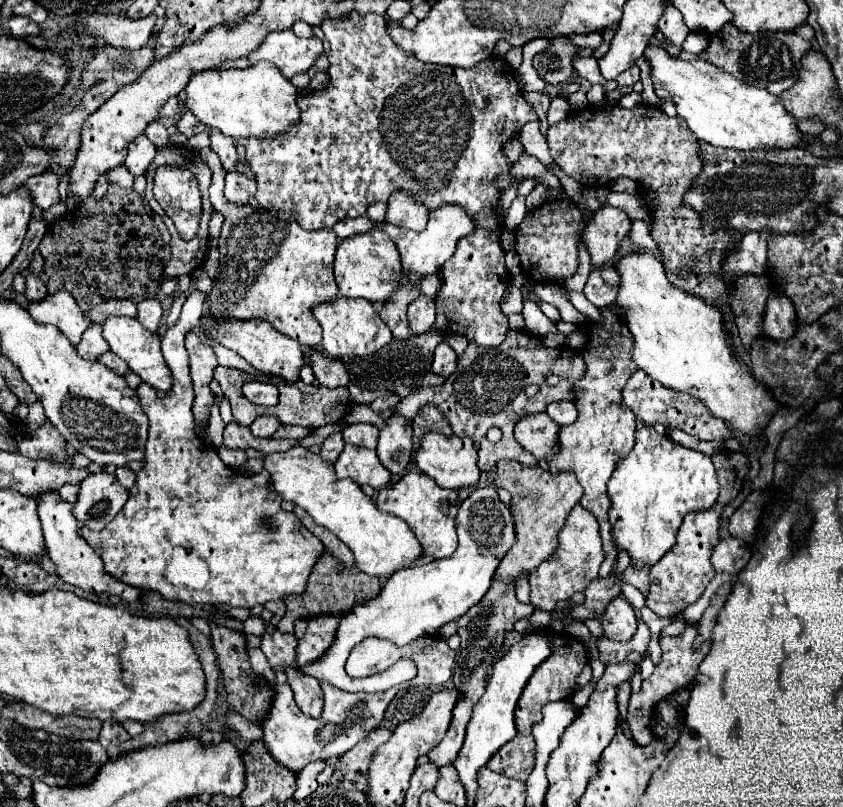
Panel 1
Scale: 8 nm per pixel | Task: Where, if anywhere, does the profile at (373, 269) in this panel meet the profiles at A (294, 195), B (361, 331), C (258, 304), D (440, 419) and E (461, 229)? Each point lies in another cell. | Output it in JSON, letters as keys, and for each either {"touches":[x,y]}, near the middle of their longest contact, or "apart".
{"A":"apart","B":{"touches":[359,297]},"C":{"touches":[333,271]},"D":"apart","E":{"touches":[395,246]}}

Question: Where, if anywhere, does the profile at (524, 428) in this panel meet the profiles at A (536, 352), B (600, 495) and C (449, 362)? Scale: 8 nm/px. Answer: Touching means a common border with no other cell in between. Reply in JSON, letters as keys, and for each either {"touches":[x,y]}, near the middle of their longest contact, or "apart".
{"A":{"touches":[517,440]},"B":{"touches":[556,444]},"C":"apart"}

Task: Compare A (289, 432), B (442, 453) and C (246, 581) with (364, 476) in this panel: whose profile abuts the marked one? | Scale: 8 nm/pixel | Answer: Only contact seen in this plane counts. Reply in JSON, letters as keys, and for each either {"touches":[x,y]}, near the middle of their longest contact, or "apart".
{"A":"apart","B":"apart","C":"apart"}

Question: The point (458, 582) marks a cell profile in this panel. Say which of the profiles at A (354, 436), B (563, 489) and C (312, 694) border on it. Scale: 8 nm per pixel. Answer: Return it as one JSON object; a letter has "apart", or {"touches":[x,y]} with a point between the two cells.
{"A":"apart","B":{"touches":[512,544]},"C":{"touches":[308,673]}}

